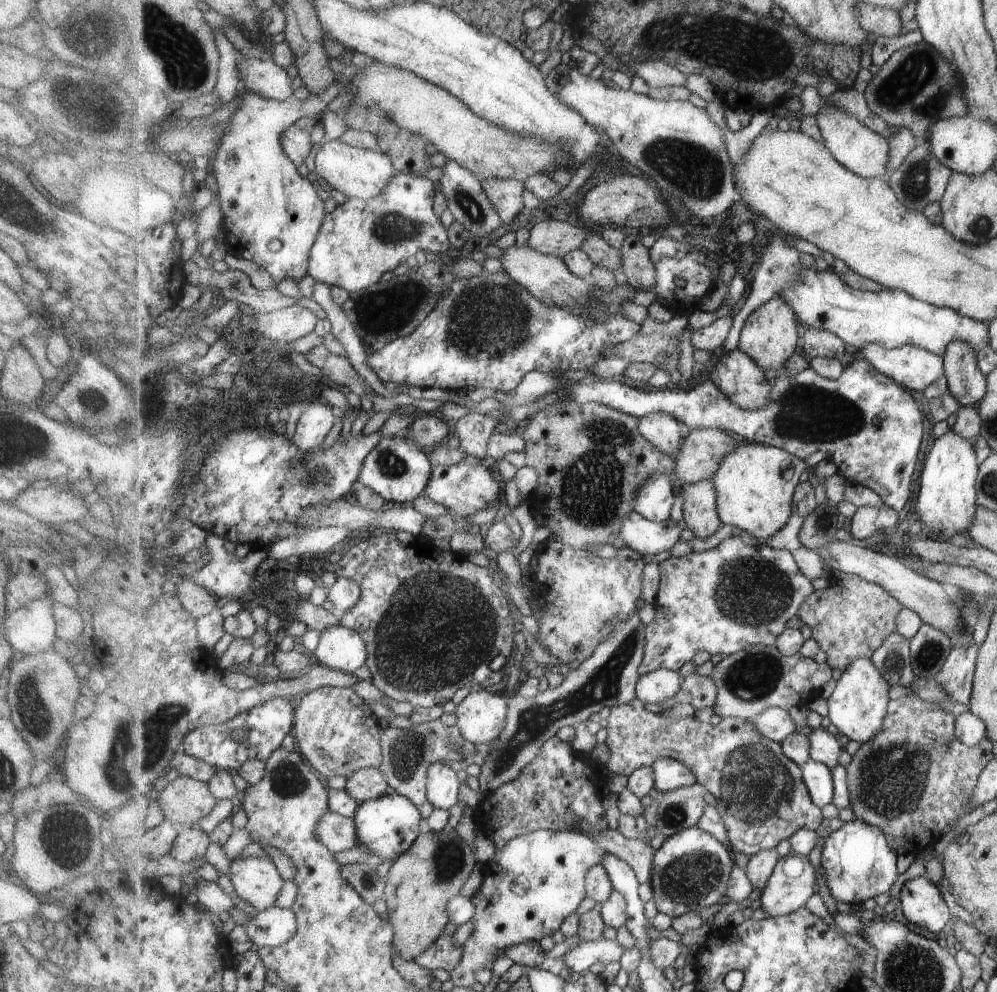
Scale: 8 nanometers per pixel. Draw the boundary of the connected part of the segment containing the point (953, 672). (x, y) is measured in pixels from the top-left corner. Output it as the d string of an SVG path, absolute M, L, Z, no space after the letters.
M975 644L953 648L942 671L934 678L952 696L955 704L970 704L979 649Z

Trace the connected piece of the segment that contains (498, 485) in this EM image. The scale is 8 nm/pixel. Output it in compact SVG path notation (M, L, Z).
M471 460L453 466L436 466L424 494L432 501L449 508L458 519L468 521L473 514L489 506L498 505L501 512L506 510L502 482L495 478L489 463Z

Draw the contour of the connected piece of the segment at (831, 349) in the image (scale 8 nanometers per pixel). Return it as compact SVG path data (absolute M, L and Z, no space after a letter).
M803 327L801 333L801 350L811 359L815 357L843 358L848 362L853 358L849 357L846 353L847 343L832 332Z

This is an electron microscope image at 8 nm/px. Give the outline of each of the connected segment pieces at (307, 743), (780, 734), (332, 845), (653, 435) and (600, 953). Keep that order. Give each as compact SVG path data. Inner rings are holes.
M321 687L308 692L296 706L295 716L296 721L291 735L298 744L299 752L306 757L322 778L344 776L348 779L364 768L381 768L383 762L382 734L385 727L373 714L369 702L361 698L352 687Z
M773 707L749 721L756 726L758 731L767 739L775 742L783 742L787 736L795 733L795 722L791 720L791 714L784 708Z
M331 811L319 821L316 835L334 853L360 844L355 819Z
M652 413L639 420L642 435L663 454L675 458L687 432L683 422L665 413Z
M605 937L595 942L581 941L567 951L562 959L573 972L580 973L589 970L595 962L609 964L613 960L620 961L625 951L615 938Z

